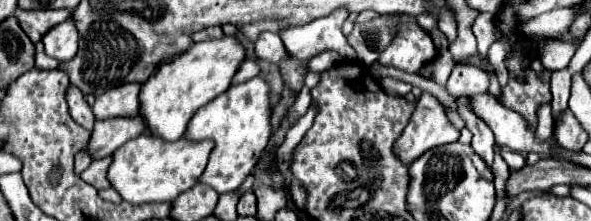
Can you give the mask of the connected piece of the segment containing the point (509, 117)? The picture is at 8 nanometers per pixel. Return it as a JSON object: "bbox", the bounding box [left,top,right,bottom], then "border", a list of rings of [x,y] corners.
{"bbox":[471,93,553,157],"border":[[[491,93],[473,95],[471,103],[473,103],[475,113],[495,133],[495,141],[499,145],[507,145],[507,147],[511,147],[513,151],[519,151],[519,153],[537,151],[537,153],[543,153],[545,157],[553,155],[551,141],[545,141],[545,143],[537,141],[535,133],[527,127],[527,121],[519,113],[499,105],[497,99]]]}

